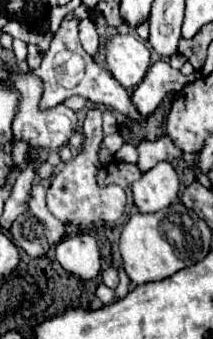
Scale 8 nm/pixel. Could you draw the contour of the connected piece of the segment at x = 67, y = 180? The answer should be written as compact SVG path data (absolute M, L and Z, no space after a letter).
M91 109L85 117L83 123L83 149L61 167L47 189L47 207L49 211L65 225L91 225L95 221L105 221L105 223L115 223L125 209L125 191L119 185L107 185L99 187L97 185L97 171L101 167L99 161L99 147L103 141L103 131L101 131L101 111Z

